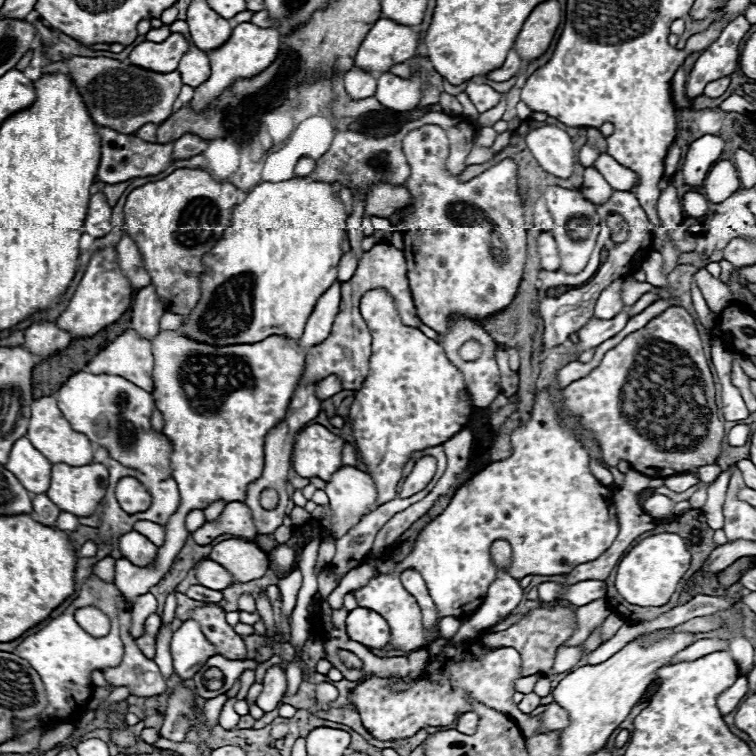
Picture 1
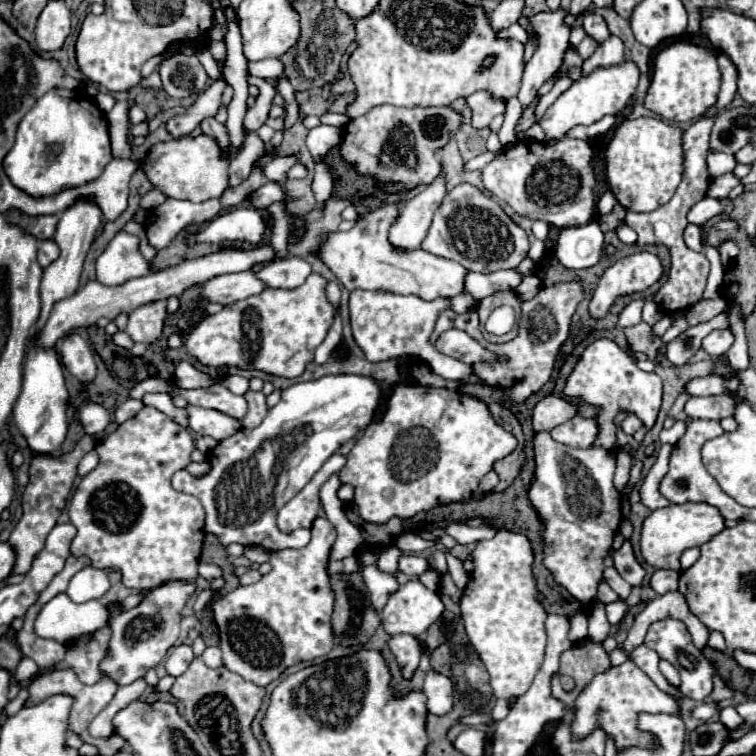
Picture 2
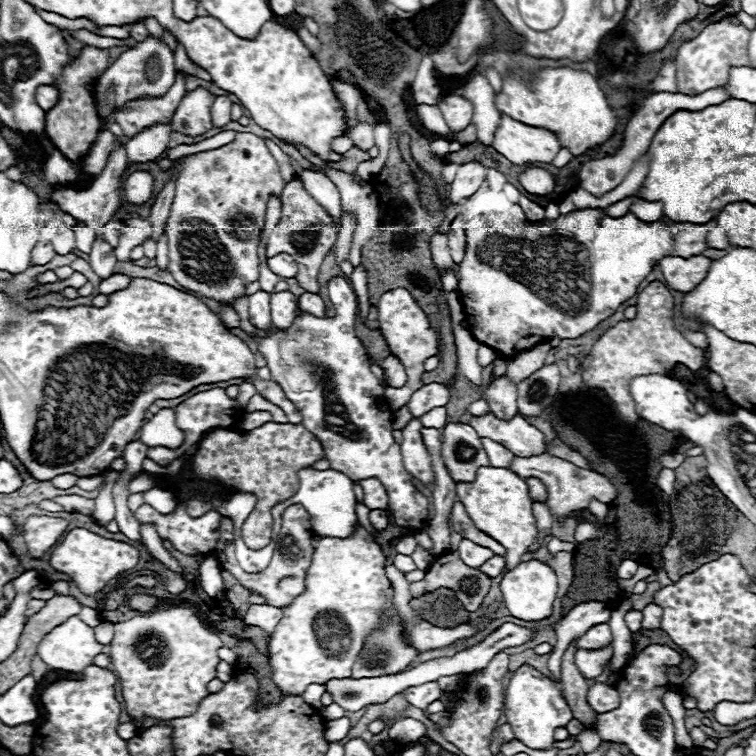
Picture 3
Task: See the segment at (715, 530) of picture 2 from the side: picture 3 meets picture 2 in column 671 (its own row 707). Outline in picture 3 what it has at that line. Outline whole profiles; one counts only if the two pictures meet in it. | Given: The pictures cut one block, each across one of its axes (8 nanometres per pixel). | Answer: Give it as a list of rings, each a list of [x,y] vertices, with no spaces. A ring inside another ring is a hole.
[[[520,666],[516,672],[512,672],[510,684],[506,688],[504,714],[514,730],[514,738],[532,750],[548,750],[554,744],[554,730],[572,720],[572,710],[558,686],[532,666]]]

